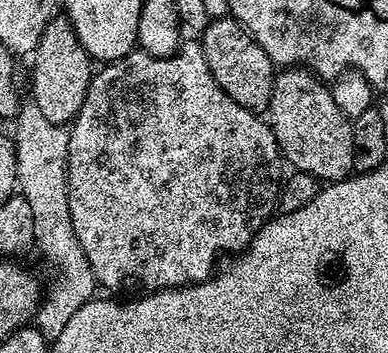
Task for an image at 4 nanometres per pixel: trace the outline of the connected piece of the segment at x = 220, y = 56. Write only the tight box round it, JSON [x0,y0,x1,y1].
[201,17,273,113]

